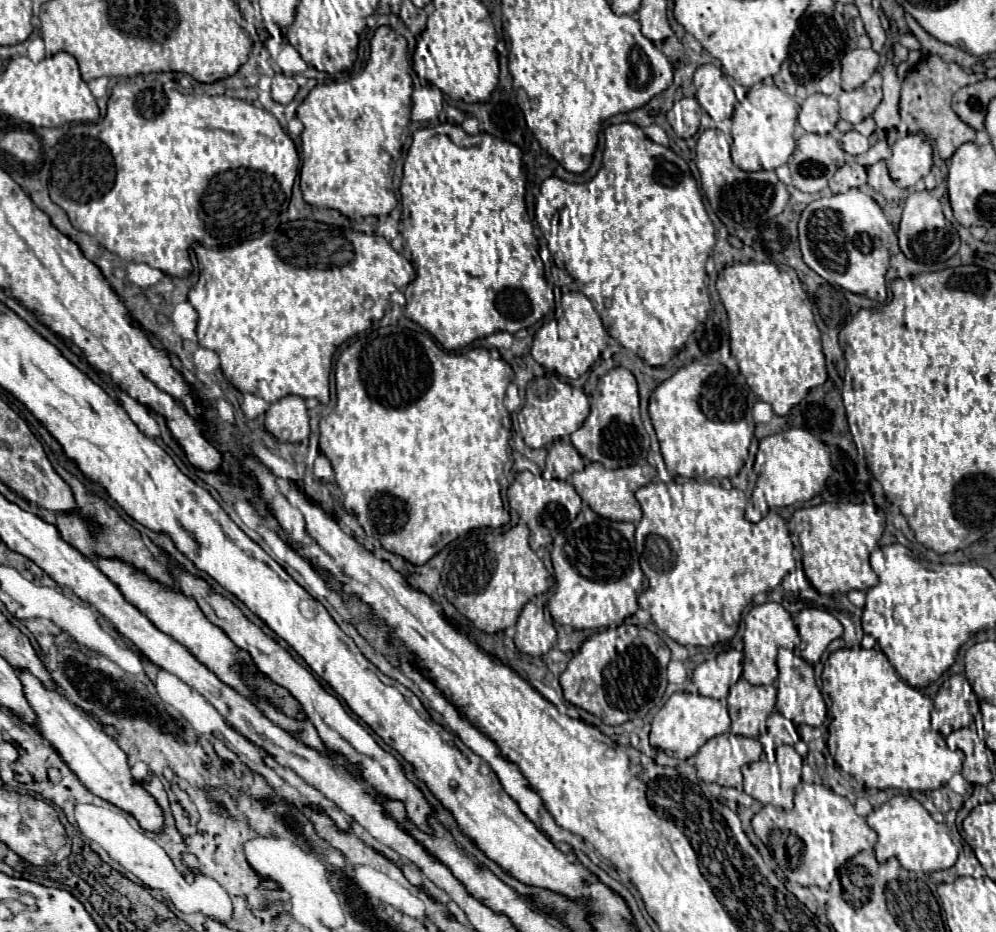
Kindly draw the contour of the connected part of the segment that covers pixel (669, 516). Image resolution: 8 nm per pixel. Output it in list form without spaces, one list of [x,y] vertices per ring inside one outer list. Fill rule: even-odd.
[[[758,448],[752,473],[745,480],[744,472],[740,472],[739,485],[729,491],[717,482],[695,479],[681,484],[675,481],[669,484],[655,481],[637,489],[637,501],[641,503],[643,519],[637,523],[635,537],[643,537],[639,563],[645,577],[649,579],[649,587],[639,595],[637,603],[641,609],[649,611],[653,623],[679,645],[711,647],[719,641],[731,639],[739,629],[743,609],[753,601],[753,597],[757,593],[775,589],[781,585],[785,573],[795,569],[793,545],[787,525],[783,517],[772,509],[779,507],[769,507],[763,489],[757,485],[759,469],[763,463],[765,455]]]

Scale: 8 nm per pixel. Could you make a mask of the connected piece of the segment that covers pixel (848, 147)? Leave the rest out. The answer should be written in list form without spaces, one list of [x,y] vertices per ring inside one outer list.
[[[847,131],[841,135],[841,147],[849,155],[859,155],[869,149],[869,139],[857,131]]]

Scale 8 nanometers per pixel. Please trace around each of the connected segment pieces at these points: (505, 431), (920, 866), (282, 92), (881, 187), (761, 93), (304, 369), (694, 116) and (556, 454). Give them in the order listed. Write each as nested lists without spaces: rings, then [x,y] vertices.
[[[379,327],[375,331],[365,333],[355,343],[351,343],[337,359],[335,363],[335,385],[337,385],[337,405],[335,409],[321,417],[319,421],[319,451],[331,461],[337,485],[343,493],[343,505],[345,509],[357,517],[361,527],[369,537],[375,537],[381,541],[383,549],[401,555],[413,565],[423,565],[431,557],[435,557],[445,545],[455,541],[457,537],[463,537],[471,529],[479,527],[499,528],[510,522],[510,515],[505,511],[502,495],[510,485],[503,470],[503,465],[510,458],[509,437],[511,437],[511,417],[509,411],[503,405],[505,389],[511,383],[513,371],[509,363],[503,359],[493,359],[487,349],[473,347],[465,353],[449,353],[441,349],[429,335],[405,329],[405,327]]]
[[[895,795],[867,817],[867,825],[879,835],[875,845],[879,863],[885,863],[889,857],[897,857],[907,871],[931,873],[939,869],[949,869],[957,861],[959,849],[951,841],[947,827],[943,823],[935,823],[927,809],[913,797]]]
[[[277,73],[277,75],[273,77],[271,97],[273,97],[277,103],[287,105],[287,103],[295,97],[297,89],[299,89],[299,85],[295,83],[293,77],[287,77],[287,75],[283,75],[283,73]]]
[[[879,161],[875,163],[873,167],[867,169],[867,175],[869,175],[869,185],[881,193],[889,203],[897,205],[901,199],[903,199],[903,191],[899,187],[895,187],[893,179],[889,177],[887,173],[887,167],[885,167],[885,161]]]
[[[769,75],[763,81],[751,85],[751,87],[744,87],[749,90],[747,91],[747,97],[733,111],[731,159],[743,171],[761,171],[761,169],[769,169],[771,171],[771,169],[775,169],[773,171],[776,172],[779,180],[789,186],[793,181],[791,169],[789,169],[789,157],[791,157],[793,149],[797,149],[797,141],[803,135],[809,133],[799,125],[799,111],[808,94],[804,85],[798,85],[795,95],[792,95],[794,96],[793,99],[791,95],[787,95],[787,92],[775,87],[774,76]]]
[[[291,221],[287,225],[281,225],[275,233],[264,233],[257,239],[245,241],[245,243],[235,245],[235,247],[207,249],[203,245],[195,245],[193,249],[195,249],[195,255],[197,255],[201,275],[199,275],[197,285],[193,285],[191,291],[189,291],[189,303],[195,307],[195,311],[199,315],[199,319],[197,319],[199,345],[215,351],[219,355],[221,371],[233,383],[235,389],[239,389],[241,393],[257,395],[257,397],[265,399],[267,403],[273,403],[273,401],[277,401],[281,397],[287,397],[287,395],[299,395],[303,399],[313,397],[319,403],[329,403],[329,375],[333,368],[333,355],[336,349],[343,341],[347,341],[349,337],[369,329],[372,323],[383,317],[383,311],[385,313],[391,293],[397,291],[395,277],[403,269],[403,261],[405,261],[405,257],[401,253],[397,253],[391,247],[391,243],[385,241],[383,237],[365,235],[365,233],[335,227],[335,225],[325,225],[325,223],[319,223],[319,221]]]
[[[685,97],[677,101],[667,113],[669,125],[681,139],[689,139],[697,133],[699,117],[701,117],[701,105],[697,103],[697,99],[685,99]]]
[[[555,441],[546,456],[547,471],[557,479],[569,479],[571,473],[583,471],[583,459],[571,443]]]

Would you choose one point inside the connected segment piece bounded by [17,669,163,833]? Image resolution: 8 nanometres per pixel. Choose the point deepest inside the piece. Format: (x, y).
(98, 761)

